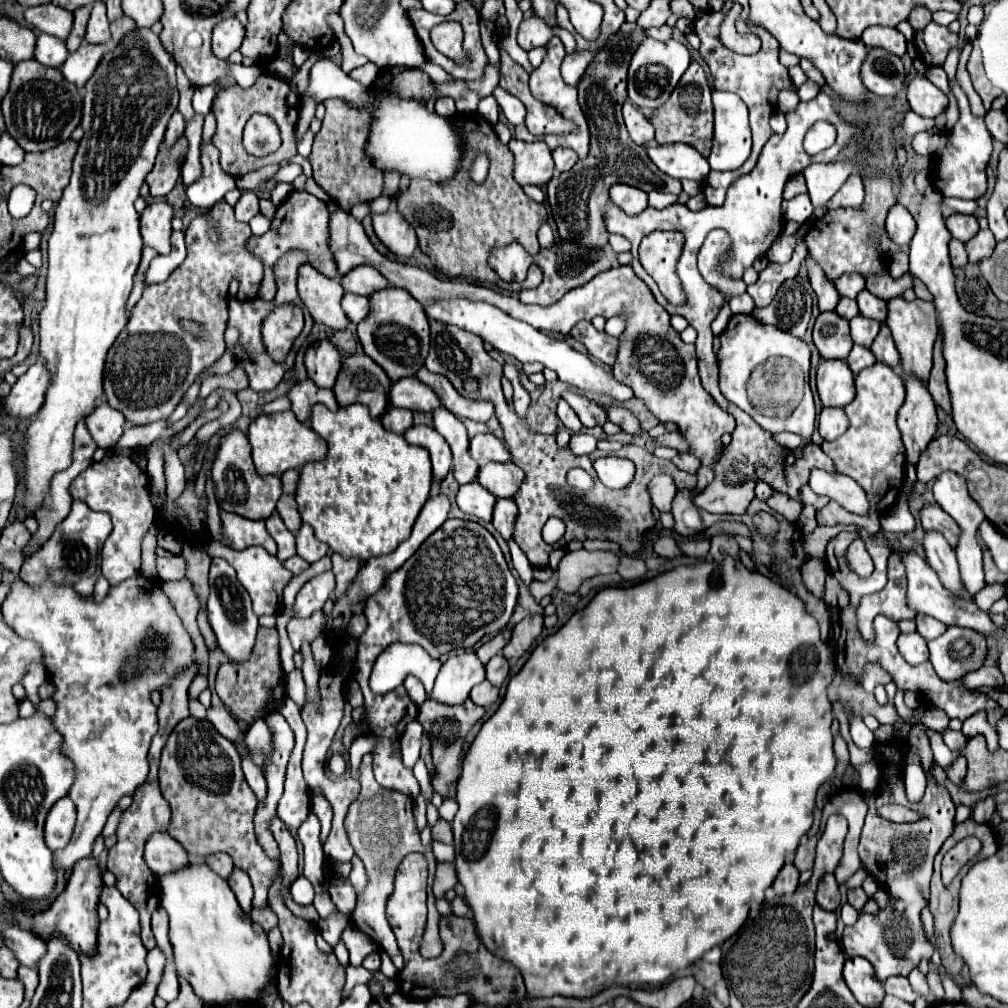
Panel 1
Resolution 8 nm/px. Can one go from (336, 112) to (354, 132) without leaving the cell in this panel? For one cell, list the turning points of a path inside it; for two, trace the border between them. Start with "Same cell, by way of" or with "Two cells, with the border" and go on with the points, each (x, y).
Same cell, by way of (349, 121)

